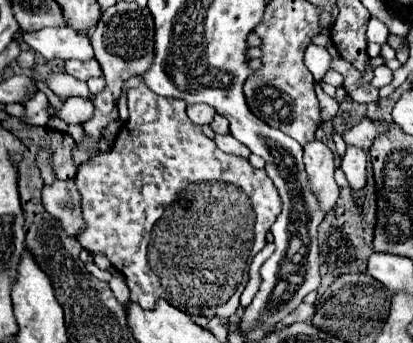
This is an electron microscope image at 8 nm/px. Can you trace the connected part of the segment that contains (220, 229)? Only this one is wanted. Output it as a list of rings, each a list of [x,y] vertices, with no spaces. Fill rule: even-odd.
[[[142,84],[138,88],[128,90],[128,110],[130,110],[130,118],[120,128],[112,148],[108,152],[94,154],[88,162],[84,162],[78,168],[76,188],[78,188],[80,196],[82,196],[82,220],[84,220],[84,228],[78,232],[78,242],[80,242],[80,246],[84,250],[88,250],[92,254],[102,252],[112,262],[112,266],[122,276],[126,276],[126,284],[130,288],[130,300],[138,302],[142,308],[154,308],[154,302],[158,298],[166,298],[172,306],[176,306],[178,310],[182,310],[186,314],[192,314],[192,316],[228,318],[238,310],[240,294],[242,294],[242,290],[244,290],[244,286],[248,282],[248,266],[250,266],[254,254],[266,244],[266,232],[270,230],[276,216],[280,214],[282,202],[280,202],[278,190],[272,186],[272,180],[268,178],[268,174],[264,170],[254,168],[242,156],[224,154],[216,146],[216,142],[202,132],[202,128],[198,124],[192,124],[188,114],[186,114],[186,102],[182,102],[178,98],[158,96],[150,88],[146,88]]]

